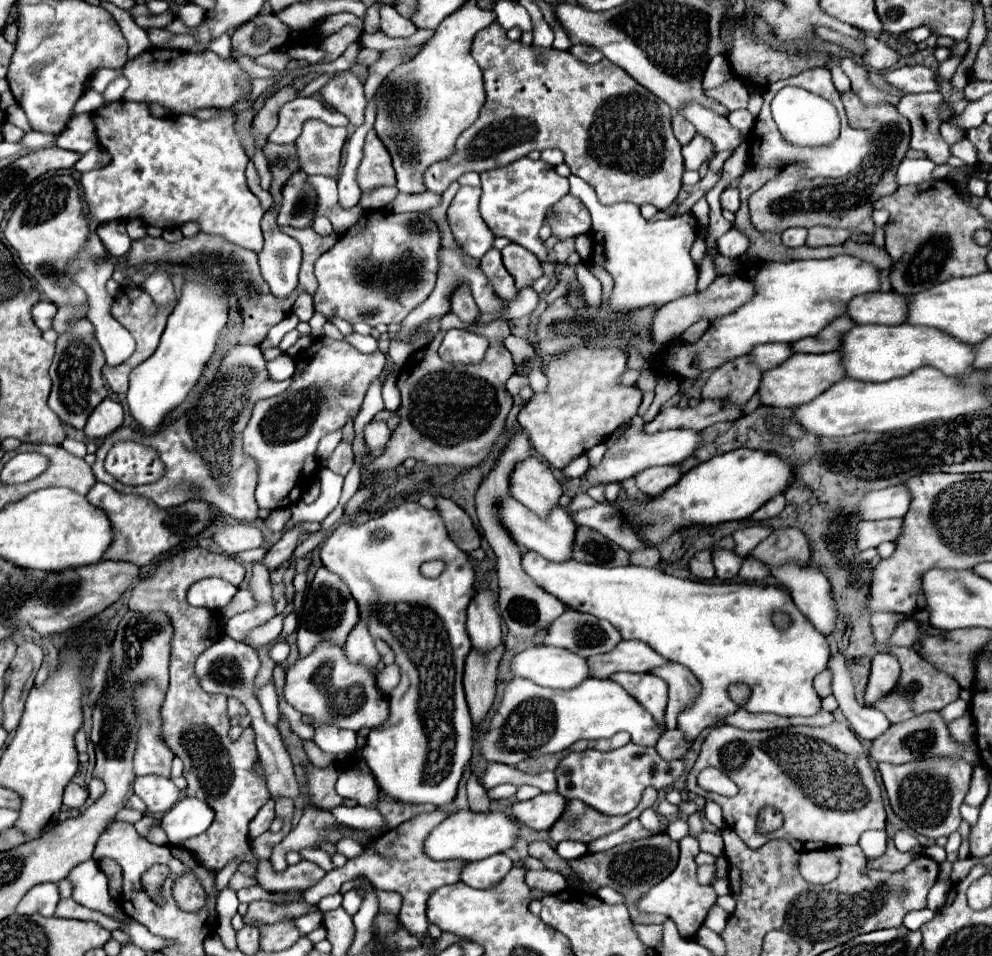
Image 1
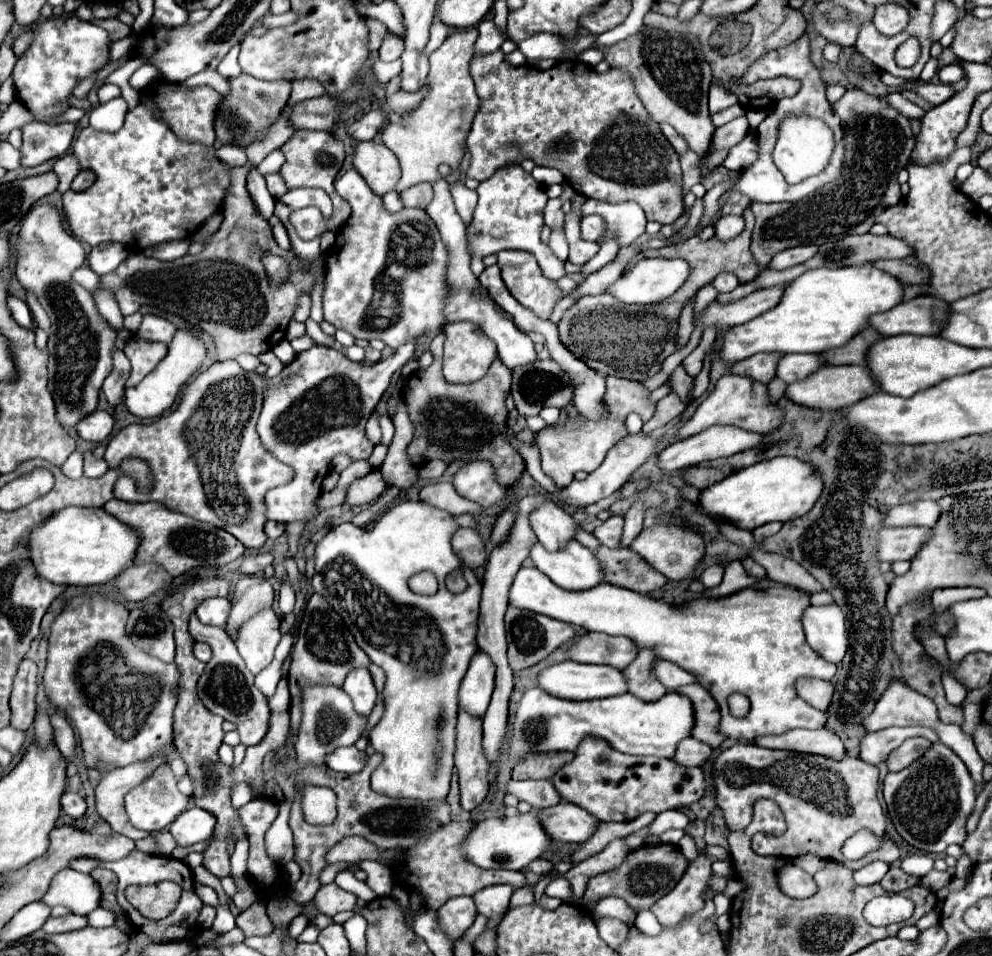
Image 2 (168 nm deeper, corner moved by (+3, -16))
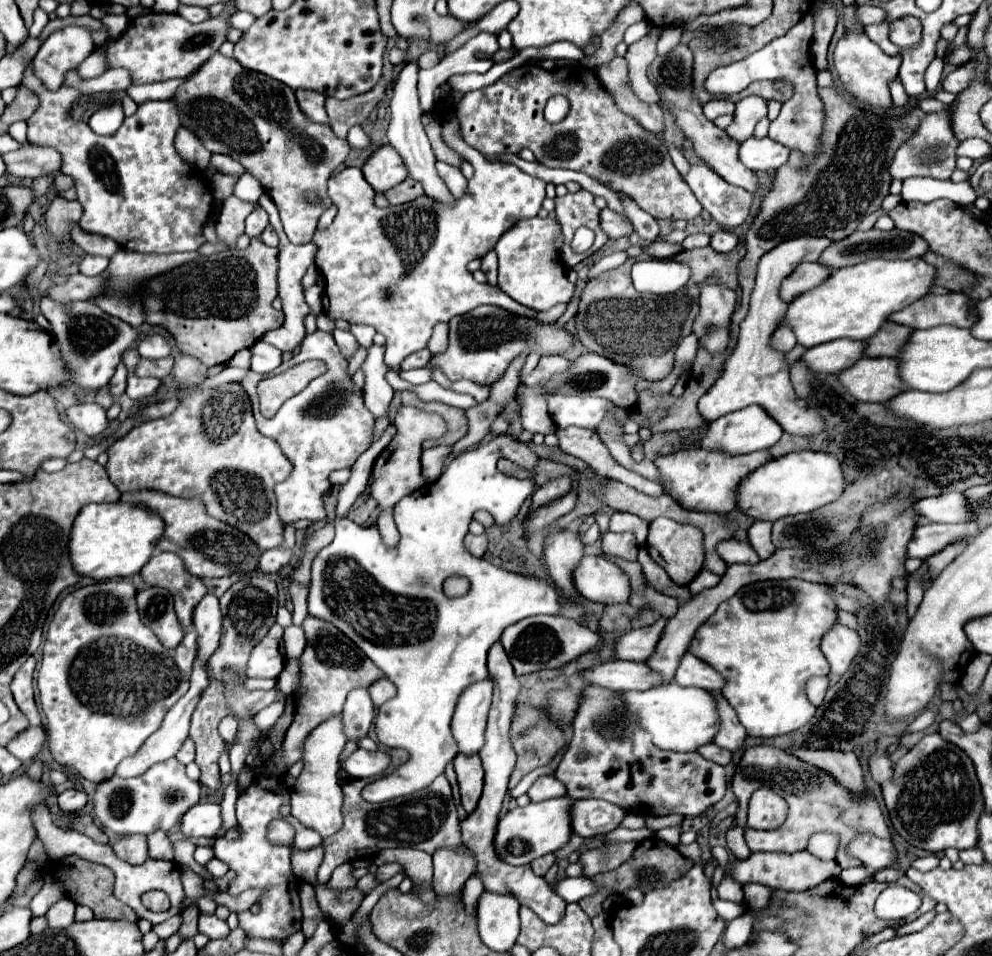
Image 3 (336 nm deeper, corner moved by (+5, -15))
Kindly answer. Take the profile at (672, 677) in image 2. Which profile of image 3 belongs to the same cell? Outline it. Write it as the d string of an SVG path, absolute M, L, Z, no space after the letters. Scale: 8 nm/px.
M685 653L675 671L675 683L681 687L701 687L707 691L719 691L725 681L721 679L721 675L717 675L717 671L711 671L707 663Z

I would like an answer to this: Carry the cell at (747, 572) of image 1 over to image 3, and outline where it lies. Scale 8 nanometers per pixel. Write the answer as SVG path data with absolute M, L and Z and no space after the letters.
M727 539L725 543L719 543L717 553L723 557L723 561L727 565L733 565L733 563L755 565L755 563L759 563L759 555L753 551L753 547L749 543L741 543L737 539Z

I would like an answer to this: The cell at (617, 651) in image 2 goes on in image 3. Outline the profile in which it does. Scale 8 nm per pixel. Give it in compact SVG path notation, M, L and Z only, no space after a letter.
M659 617L649 627L633 629L633 631L621 635L613 645L615 659L645 661L653 653L653 647L657 645L657 635L661 635L661 627L665 627L665 617Z

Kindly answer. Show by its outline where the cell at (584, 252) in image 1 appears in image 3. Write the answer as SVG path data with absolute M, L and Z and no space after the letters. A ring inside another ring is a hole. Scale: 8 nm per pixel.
M585 189L577 193L567 193L565 197L555 199L555 213L561 223L563 235L565 235L565 245L561 251L561 257L567 265L577 265L589 255L593 255L597 249L601 249L607 243L607 235L599 229L599 209L593 205L593 195ZM579 227L589 227L595 233L595 243L587 253L575 253L571 249L571 239Z

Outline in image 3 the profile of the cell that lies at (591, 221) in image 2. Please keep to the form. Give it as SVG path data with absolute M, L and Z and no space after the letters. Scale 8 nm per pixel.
M609 207L601 211L599 221L601 221L601 223L599 223L601 229L603 229L611 239L619 239L619 237L623 237L623 235L631 235L631 233L633 233L631 223L627 223L621 215L613 213Z

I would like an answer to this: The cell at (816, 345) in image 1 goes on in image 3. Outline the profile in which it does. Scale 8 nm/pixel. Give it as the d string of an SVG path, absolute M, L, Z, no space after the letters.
M883 323L881 329L865 341L863 355L865 357L895 357L901 345L911 335L911 327L897 325L897 323Z

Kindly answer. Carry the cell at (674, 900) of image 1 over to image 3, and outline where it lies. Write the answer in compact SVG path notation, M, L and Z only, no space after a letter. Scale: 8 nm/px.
M809 851L799 853L751 853L749 859L733 861L731 869L725 873L731 879L743 883L761 883L771 889L781 891L807 891L815 885L819 885L825 879L833 879L841 873L841 867L835 861L819 861Z

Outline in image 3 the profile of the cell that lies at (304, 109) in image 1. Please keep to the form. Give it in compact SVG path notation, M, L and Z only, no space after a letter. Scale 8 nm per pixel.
M243 173L235 185L235 195L241 199L241 201L247 201L247 203L257 203L259 195L263 193L263 187L261 187L261 181L251 175L251 173Z

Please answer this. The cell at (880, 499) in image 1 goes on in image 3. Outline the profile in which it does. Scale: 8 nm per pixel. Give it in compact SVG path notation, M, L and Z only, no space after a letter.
M945 493L933 499L921 499L913 505L921 519L931 523L965 523L969 521L969 511L965 511L963 493Z

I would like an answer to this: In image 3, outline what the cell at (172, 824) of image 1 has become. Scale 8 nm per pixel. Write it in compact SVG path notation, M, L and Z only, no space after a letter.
M201 803L191 807L181 819L185 837L215 837L221 827L221 807L217 803Z

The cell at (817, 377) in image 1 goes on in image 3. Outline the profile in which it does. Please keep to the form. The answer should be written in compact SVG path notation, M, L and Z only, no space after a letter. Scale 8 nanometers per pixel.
M861 359L853 367L837 373L837 381L857 399L869 403L885 403L891 395L905 391L897 375L897 359Z

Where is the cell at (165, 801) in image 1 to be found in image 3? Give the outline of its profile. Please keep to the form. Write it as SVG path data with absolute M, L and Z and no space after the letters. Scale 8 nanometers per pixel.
M173 757L165 763L153 765L139 777L133 779L111 777L105 783L99 783L93 801L101 825L111 829L115 835L131 835L131 833L149 835L157 829L171 831L187 813L187 809L197 805L199 795L201 795L199 781L191 781L185 775L185 765L181 765Z

